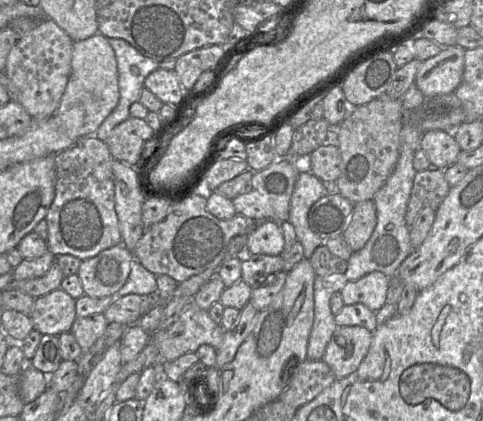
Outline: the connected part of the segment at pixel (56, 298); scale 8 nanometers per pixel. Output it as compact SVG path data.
M58 288L44 296L35 298L29 314L34 329L42 335L59 336L71 332L76 319L75 299Z

